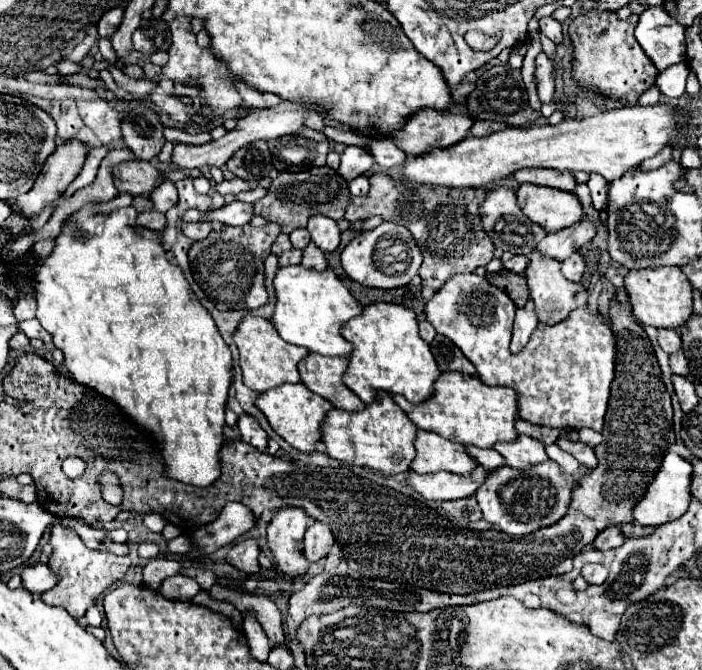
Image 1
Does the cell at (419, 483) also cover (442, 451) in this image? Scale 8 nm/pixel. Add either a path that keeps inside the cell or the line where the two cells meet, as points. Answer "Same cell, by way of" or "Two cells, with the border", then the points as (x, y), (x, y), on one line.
Two cells, with the border (409, 470), (416, 471), (418, 474), (448, 471), (457, 475), (469, 476), (480, 466)

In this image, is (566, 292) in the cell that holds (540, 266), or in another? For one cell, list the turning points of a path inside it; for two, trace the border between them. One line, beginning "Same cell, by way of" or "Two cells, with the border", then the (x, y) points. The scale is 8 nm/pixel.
Same cell, by way of (552, 283)

